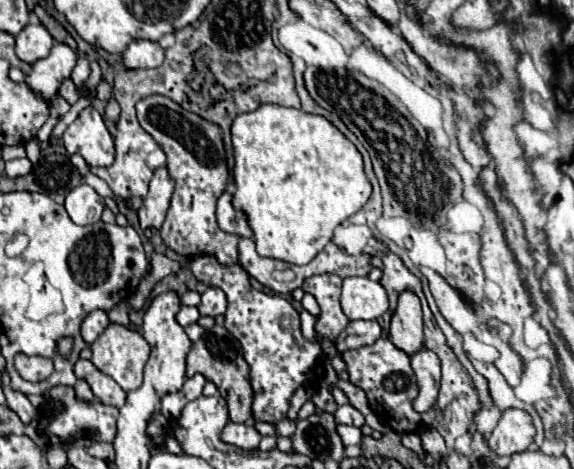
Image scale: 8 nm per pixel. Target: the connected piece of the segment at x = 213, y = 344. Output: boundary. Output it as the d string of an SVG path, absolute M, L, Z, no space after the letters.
M212 326L210 330L204 332L204 338L200 338L200 342L192 344L192 350L190 350L188 362L186 362L186 374L188 376L202 374L218 386L222 398L226 398L226 402L228 402L232 422L244 424L244 422L252 420L252 396L254 394L252 394L252 386L250 386L250 366L246 364L246 360L242 356L240 342L236 338L232 338L232 334L228 334L228 330L224 326Z

